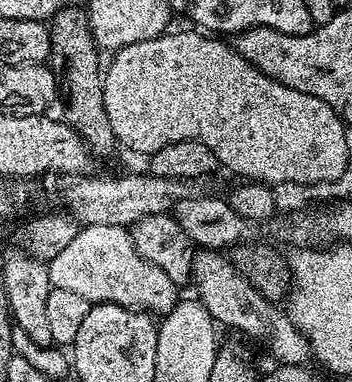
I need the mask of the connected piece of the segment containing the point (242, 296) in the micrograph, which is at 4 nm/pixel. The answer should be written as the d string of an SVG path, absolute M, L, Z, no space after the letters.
M198 249L193 255L192 285L197 285L196 297L211 312L213 321L222 327L242 330L251 338L262 342L269 349L274 363L282 366L304 366L310 361L309 342L295 328L288 313L278 303L264 298L233 266L224 253Z

